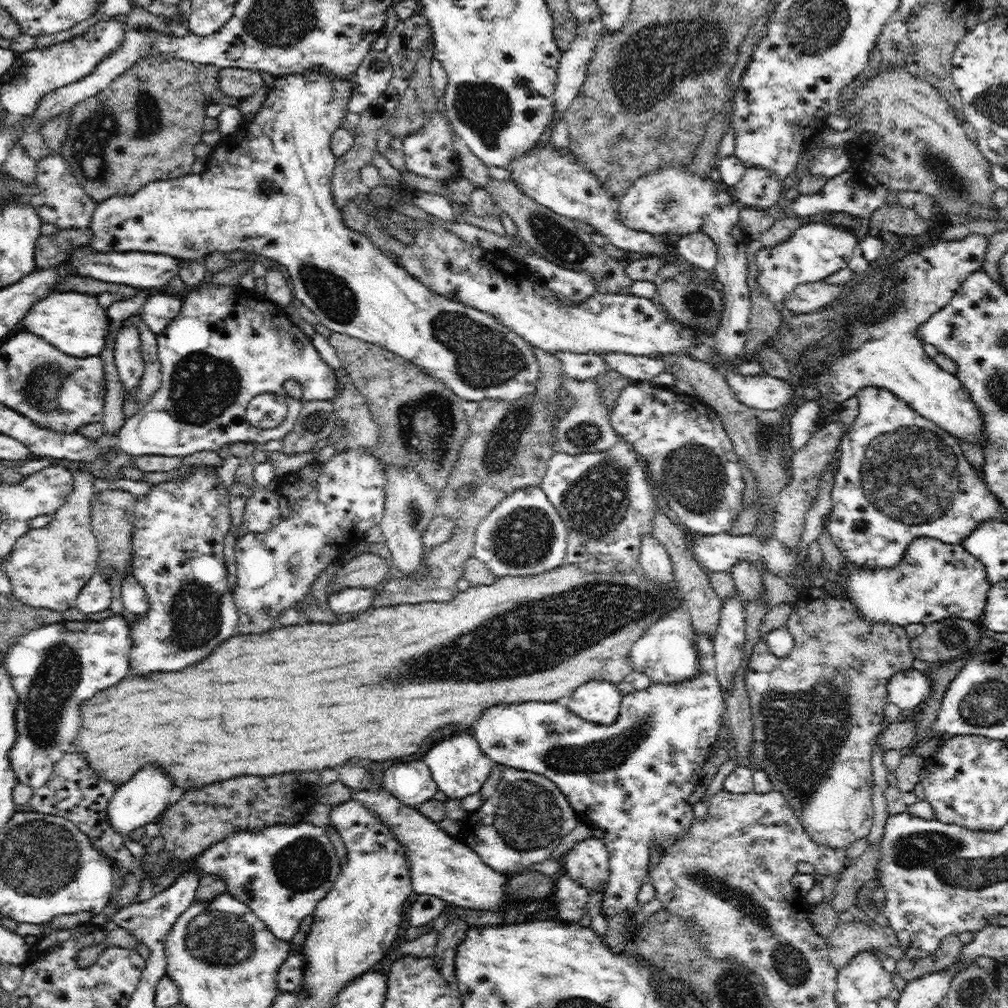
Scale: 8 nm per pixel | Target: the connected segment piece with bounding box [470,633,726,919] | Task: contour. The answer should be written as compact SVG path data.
M697 633L696 647L700 663L698 676L683 682L654 682L646 689L635 689L623 695L618 718L612 724L588 722L556 701L490 706L490 710L472 724L470 731L490 759L505 767L534 771L550 779L566 796L580 823L605 831L603 842L609 853L610 867L601 904L605 919L622 912L629 912L630 916L641 912L642 903L636 899L636 894L648 879L651 850L657 849L664 854L664 850L676 838L682 838L694 822L694 808L688 797L702 785L702 768L711 756L712 745L722 728L726 706L717 677L712 639Z

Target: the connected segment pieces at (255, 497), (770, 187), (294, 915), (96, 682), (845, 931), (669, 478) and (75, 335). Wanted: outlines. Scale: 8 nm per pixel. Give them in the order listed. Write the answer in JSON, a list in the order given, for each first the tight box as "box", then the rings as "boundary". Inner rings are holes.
[{"box":[243,486,281,533],"boundary":[[[257,486],[247,498],[243,514],[243,524],[249,532],[262,533],[279,523],[281,508],[275,491]]]},{"box":[734,167,784,209],"boundary":[[[747,167],[742,180],[734,184],[740,206],[768,209],[782,196],[784,184],[768,169]]]},{"box":[178,822,341,941],"boundary":[[[302,822],[298,825],[280,824],[254,830],[238,830],[210,846],[210,849],[190,862],[178,876],[190,871],[198,871],[200,876],[206,873],[220,875],[226,883],[227,892],[246,903],[276,938],[291,941],[294,934],[300,931],[304,918],[314,913],[316,904],[334,886],[341,870],[340,858],[328,837],[326,827],[318,828],[312,823]]]},{"box":[2,613,130,790],"boundary":[[[118,613],[100,621],[63,619],[47,624],[28,631],[8,649],[2,665],[18,695],[18,738],[8,759],[19,784],[36,790],[48,783],[53,766],[73,748],[82,718],[82,702],[129,675],[130,648],[130,625]]]},{"box":[826,920,904,970],"boundary":[[[875,920],[868,922],[838,922],[836,929],[826,939],[832,966],[840,970],[856,954],[878,949],[897,960],[904,955],[897,934],[892,928],[880,926]]]},{"box":[610,381,745,534],"boundary":[[[648,381],[630,382],[620,391],[610,420],[620,439],[632,445],[642,458],[657,495],[663,497],[663,501],[676,512],[691,534],[729,532],[741,512],[745,483],[738,464],[739,457],[725,432],[722,419],[712,407],[705,405],[700,397],[678,393],[673,387],[654,385]]]},{"box":[22,290,110,358],"boundary":[[[54,290],[47,298],[39,300],[23,318],[22,327],[22,330],[44,339],[44,341],[61,350],[64,354],[70,354],[70,356],[77,358],[99,356],[102,348],[106,346],[106,340],[108,340],[108,334],[110,334],[108,312],[100,305],[98,296],[76,291],[62,293]]]}]

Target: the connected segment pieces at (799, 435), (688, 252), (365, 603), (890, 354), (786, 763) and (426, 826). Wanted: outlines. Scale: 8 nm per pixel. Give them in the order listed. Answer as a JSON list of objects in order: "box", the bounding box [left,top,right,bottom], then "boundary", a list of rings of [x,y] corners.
[{"box":[789,401,822,452],"boundary":[[[806,401],[798,406],[789,421],[791,426],[791,447],[796,452],[806,446],[812,434],[818,429],[816,424],[820,420],[822,410],[818,401]]]},{"box":[677,233,717,270],"boundary":[[[706,233],[684,235],[677,240],[679,254],[689,264],[702,270],[713,270],[717,262],[716,243]]]},{"box":[327,587,380,614],"boundary":[[[354,587],[327,595],[327,599],[336,614],[362,613],[373,607],[376,594],[380,594],[379,588]]]},{"box":[813,233,988,448],"boundary":[[[974,233],[961,240],[941,240],[931,247],[911,252],[888,268],[887,291],[879,303],[883,308],[881,317],[876,318],[872,310],[867,311],[840,328],[843,355],[830,367],[824,366],[813,380],[820,393],[819,400],[822,394],[831,392],[830,405],[842,404],[866,386],[888,389],[951,436],[982,448],[987,438],[978,405],[956,375],[943,370],[935,358],[927,356],[918,328],[950,303],[970,273],[982,269],[987,252],[988,237]]]},{"box":[744,586,915,850],"boundary":[[[814,586],[804,587],[800,590],[798,599],[794,602],[794,610],[792,610],[792,614],[788,616],[786,628],[790,631],[790,634],[794,636],[794,648],[792,648],[792,652],[790,652],[786,658],[778,658],[770,652],[766,636],[761,637],[759,641],[754,644],[752,654],[750,654],[750,658],[748,658],[748,666],[746,666],[744,680],[751,702],[751,719],[753,722],[754,737],[749,759],[754,764],[758,764],[758,766],[766,772],[766,775],[770,777],[773,790],[784,795],[794,815],[799,819],[799,822],[806,829],[806,832],[808,832],[814,842],[819,846],[828,846],[833,850],[846,850],[854,844],[854,842],[866,838],[872,828],[874,816],[872,804],[874,776],[870,759],[872,752],[874,752],[876,738],[880,736],[880,732],[882,732],[885,727],[884,705],[889,702],[889,694],[887,693],[889,680],[897,672],[912,668],[912,662],[915,658],[910,650],[909,644],[911,638],[906,635],[906,630],[903,626],[886,622],[870,622],[856,611],[856,607],[854,607],[854,603],[852,603],[850,599],[832,597],[823,587],[818,588]]]},{"box":[352,790,510,910],"boundary":[[[352,790],[352,800],[362,802],[363,806],[374,812],[375,817],[394,833],[406,852],[410,863],[412,890],[417,895],[436,896],[446,905],[453,904],[471,910],[506,910],[506,882],[510,875],[484,864],[472,848],[438,828],[436,823],[422,815],[416,807],[402,803],[387,790]]]}]

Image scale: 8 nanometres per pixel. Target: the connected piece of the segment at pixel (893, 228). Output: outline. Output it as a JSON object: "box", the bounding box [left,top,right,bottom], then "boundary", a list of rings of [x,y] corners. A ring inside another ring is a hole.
{"box":[865,199,927,236],"boundary":[[[895,199],[889,204],[878,207],[868,218],[872,228],[869,226],[865,236],[880,235],[878,230],[918,236],[927,230],[926,220],[922,219],[914,209],[902,206]]]}

